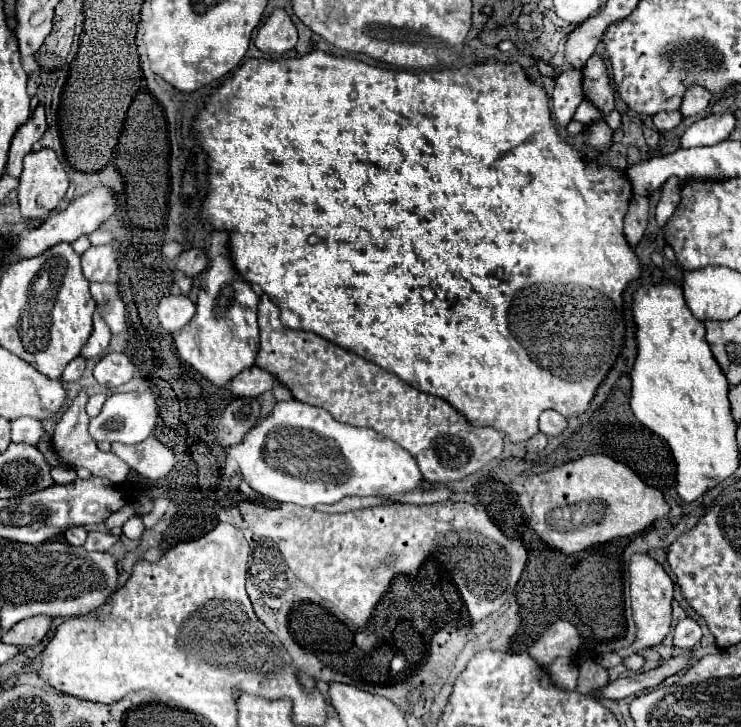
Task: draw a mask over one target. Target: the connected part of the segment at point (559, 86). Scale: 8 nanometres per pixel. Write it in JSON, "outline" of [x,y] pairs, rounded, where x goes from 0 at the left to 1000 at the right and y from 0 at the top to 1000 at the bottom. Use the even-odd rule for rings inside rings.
{"outline":[[[779,94],[762,96],[752,113],[749,113],[749,124],[746,124],[746,151],[752,160],[752,168],[765,173],[779,151],[779,146],[784,143],[787,132],[787,99]]]}

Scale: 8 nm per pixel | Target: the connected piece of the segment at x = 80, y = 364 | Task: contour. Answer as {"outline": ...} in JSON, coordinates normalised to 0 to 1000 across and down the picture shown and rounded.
{"outline":[[[107,490],[107,492],[101,492],[101,495],[99,495],[88,509],[85,509],[82,523],[85,523],[85,525],[107,523],[107,520],[109,520],[109,514],[112,514],[112,509],[115,509],[115,495]]]}

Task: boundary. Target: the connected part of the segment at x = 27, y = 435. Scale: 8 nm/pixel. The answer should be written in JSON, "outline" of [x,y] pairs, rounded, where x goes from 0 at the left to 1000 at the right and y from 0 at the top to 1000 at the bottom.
{"outline":[[[28,572],[28,575],[15,578],[18,608],[34,608],[34,611],[50,613],[55,600],[58,600],[58,586],[55,586],[53,578],[39,575],[39,572]]]}

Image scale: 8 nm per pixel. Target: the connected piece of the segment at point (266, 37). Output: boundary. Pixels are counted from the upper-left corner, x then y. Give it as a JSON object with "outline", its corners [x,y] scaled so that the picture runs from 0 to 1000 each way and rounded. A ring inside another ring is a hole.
{"outline":[[[371,14],[350,39],[344,63],[360,74],[385,74],[401,61],[401,41],[385,14]]]}

